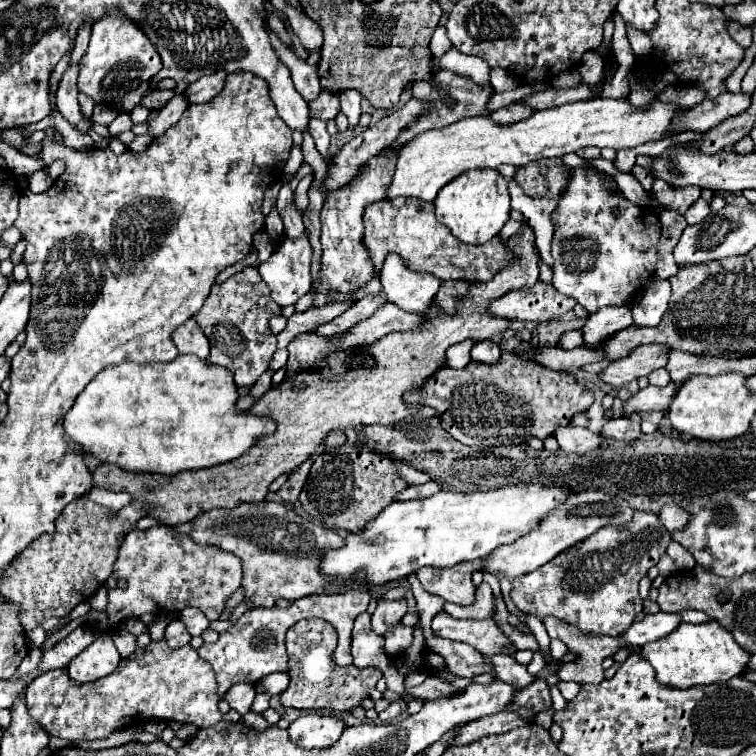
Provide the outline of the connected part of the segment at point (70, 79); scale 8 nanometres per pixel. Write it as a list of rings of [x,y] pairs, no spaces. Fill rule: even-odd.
[[[72,65],[66,69],[66,73],[60,79],[60,87],[56,93],[56,105],[62,117],[74,125],[80,131],[88,131],[90,123],[84,119],[80,105],[78,105],[78,89],[76,89],[76,77],[78,77],[78,65]]]

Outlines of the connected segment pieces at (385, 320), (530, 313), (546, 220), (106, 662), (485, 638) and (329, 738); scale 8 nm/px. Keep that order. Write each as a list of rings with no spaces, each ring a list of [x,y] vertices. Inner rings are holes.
[[[386,303],[382,309],[376,311],[376,315],[354,325],[350,329],[350,335],[344,337],[342,341],[344,341],[344,345],[350,345],[350,347],[368,345],[368,343],[378,341],[386,333],[414,329],[414,325],[418,325],[418,321],[422,321],[420,313],[406,313],[392,303]]]
[[[538,281],[530,289],[512,289],[488,305],[488,313],[508,321],[544,323],[562,317],[576,307],[578,301],[560,295],[552,285]]]
[[[510,181],[510,195],[512,195],[512,209],[518,209],[524,215],[524,221],[534,229],[536,235],[536,247],[542,257],[542,261],[552,267],[552,257],[550,257],[550,241],[552,241],[552,211],[556,209],[554,199],[530,199],[522,193],[522,189]]]
[[[98,635],[78,657],[68,665],[68,675],[78,683],[90,683],[110,675],[120,663],[120,653],[110,635]]]
[[[440,611],[432,619],[432,631],[438,637],[468,643],[482,655],[506,653],[512,647],[512,643],[496,627],[494,619],[462,621],[462,619],[450,617],[446,611]]]
[[[316,713],[298,717],[288,727],[288,737],[296,745],[302,745],[306,749],[324,749],[334,745],[342,731],[346,729],[346,723],[338,717],[322,717]]]

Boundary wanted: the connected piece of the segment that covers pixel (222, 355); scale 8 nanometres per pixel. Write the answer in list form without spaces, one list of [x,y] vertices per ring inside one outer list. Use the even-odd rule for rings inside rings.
[[[246,267],[224,283],[214,283],[206,303],[194,315],[210,341],[210,361],[234,373],[238,387],[252,387],[268,369],[276,351],[276,335],[270,329],[270,317],[282,315],[282,307],[270,299],[270,289],[262,281],[256,267]]]

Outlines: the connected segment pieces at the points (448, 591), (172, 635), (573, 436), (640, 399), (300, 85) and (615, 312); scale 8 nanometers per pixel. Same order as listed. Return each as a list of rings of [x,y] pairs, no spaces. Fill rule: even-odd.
[[[477,559],[468,563],[458,563],[448,569],[426,567],[418,569],[416,575],[428,593],[438,595],[450,603],[472,605],[476,587],[470,577],[474,571],[480,570],[484,561],[485,559]]]
[[[172,619],[170,621],[170,625],[164,631],[164,637],[166,637],[166,641],[168,641],[168,645],[172,649],[184,647],[184,645],[190,643],[190,633],[186,631],[186,625],[180,619]]]
[[[574,425],[558,427],[554,431],[554,437],[560,443],[560,449],[566,453],[586,453],[590,449],[596,449],[602,443],[600,435],[584,427],[574,427]]]
[[[668,383],[666,387],[648,385],[648,387],[640,389],[636,395],[632,395],[632,397],[628,397],[624,401],[622,415],[628,417],[628,415],[640,413],[640,411],[662,411],[662,409],[666,409],[670,405],[674,393],[676,393],[674,383]]]
[[[270,33],[270,41],[280,57],[280,61],[290,69],[292,73],[292,81],[294,81],[294,87],[296,91],[306,99],[306,101],[314,101],[320,93],[322,93],[322,87],[320,87],[320,81],[318,81],[318,69],[308,65],[306,61],[298,59],[274,33]]]
[[[628,305],[622,307],[606,307],[592,313],[584,325],[584,339],[588,345],[596,345],[606,337],[626,329],[632,323],[632,309]]]

